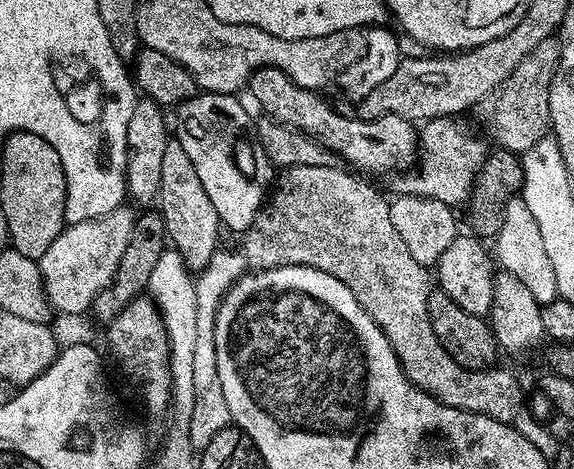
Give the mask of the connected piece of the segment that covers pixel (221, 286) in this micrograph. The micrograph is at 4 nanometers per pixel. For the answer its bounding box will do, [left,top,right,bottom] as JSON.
[189,247,247,450]

